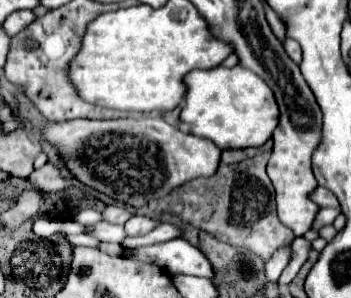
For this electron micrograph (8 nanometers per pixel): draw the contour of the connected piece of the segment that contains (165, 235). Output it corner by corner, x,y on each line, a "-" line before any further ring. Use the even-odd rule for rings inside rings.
160,224
156,230
152,230
146,236
136,236
136,238
128,238
126,246
130,248
138,248
138,246
148,246
148,244
158,244
158,242
168,242
168,240
176,240
182,236
182,228
176,224

